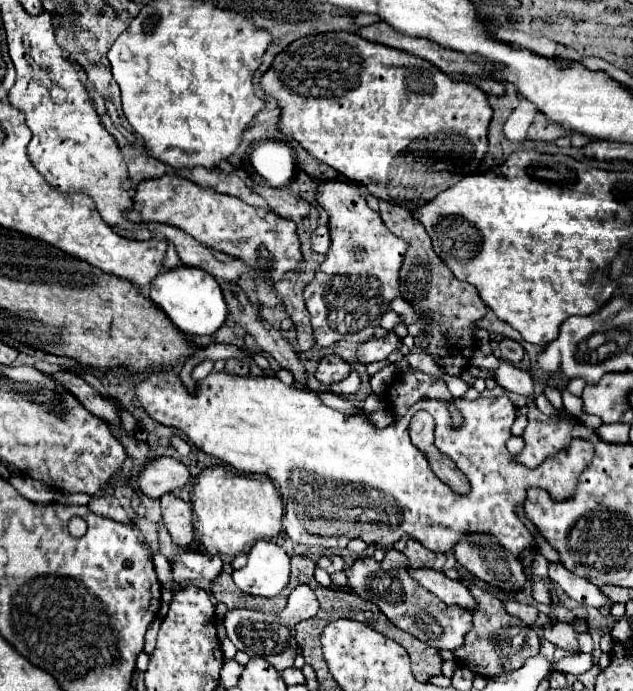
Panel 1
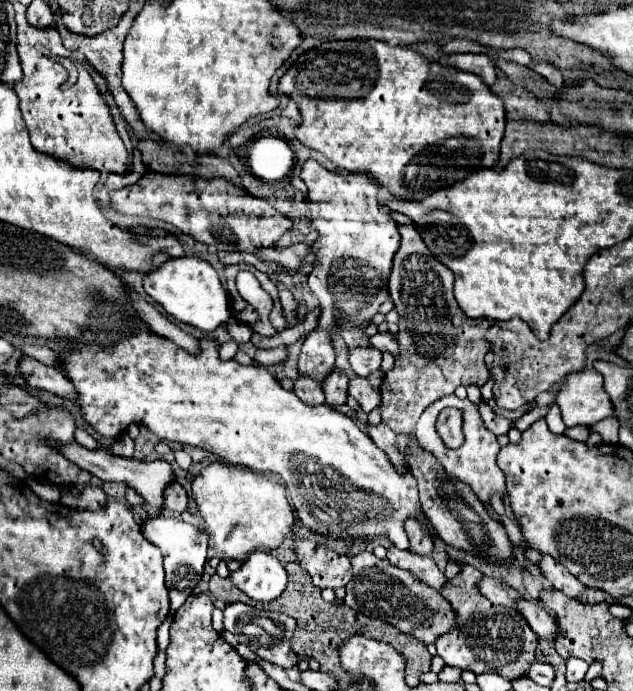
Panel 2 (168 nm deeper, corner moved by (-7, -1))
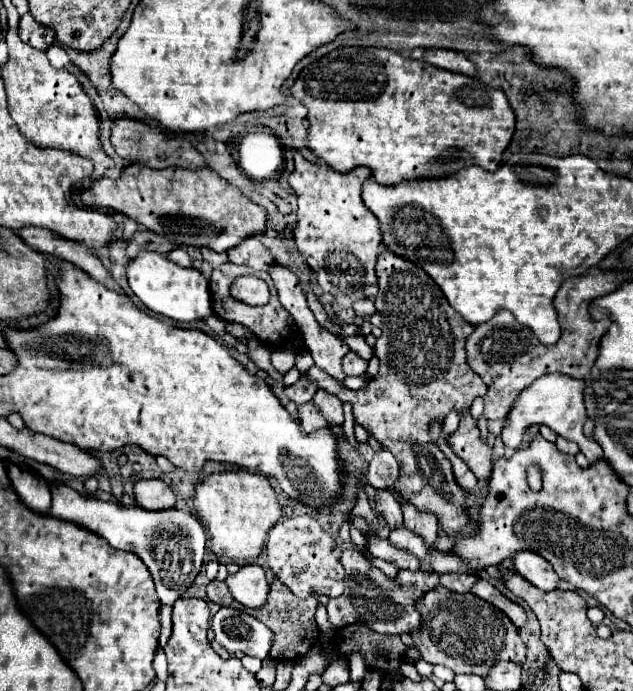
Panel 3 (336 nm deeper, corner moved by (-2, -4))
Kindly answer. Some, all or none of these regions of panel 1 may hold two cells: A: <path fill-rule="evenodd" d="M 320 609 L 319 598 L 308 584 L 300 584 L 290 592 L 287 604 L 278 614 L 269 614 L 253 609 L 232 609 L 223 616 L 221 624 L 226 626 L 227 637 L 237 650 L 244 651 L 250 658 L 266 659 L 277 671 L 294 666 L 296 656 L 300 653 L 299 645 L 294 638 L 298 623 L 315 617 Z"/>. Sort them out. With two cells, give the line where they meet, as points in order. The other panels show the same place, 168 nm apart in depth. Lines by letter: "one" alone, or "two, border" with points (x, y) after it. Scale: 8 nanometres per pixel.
A: one

